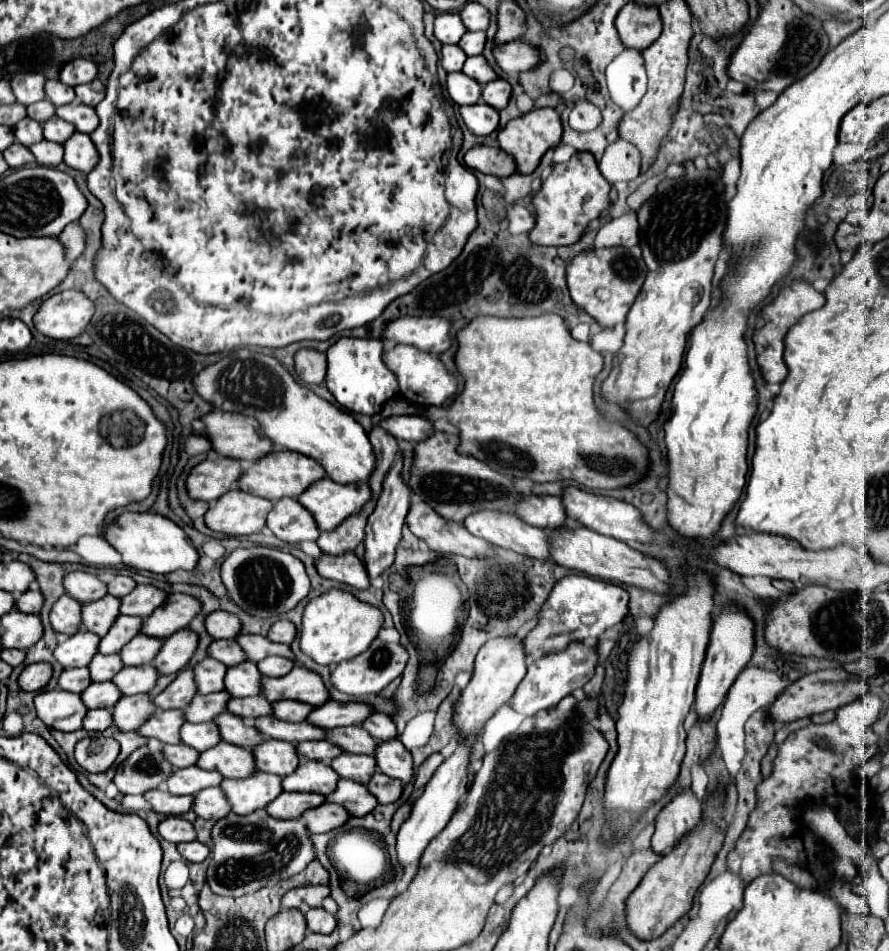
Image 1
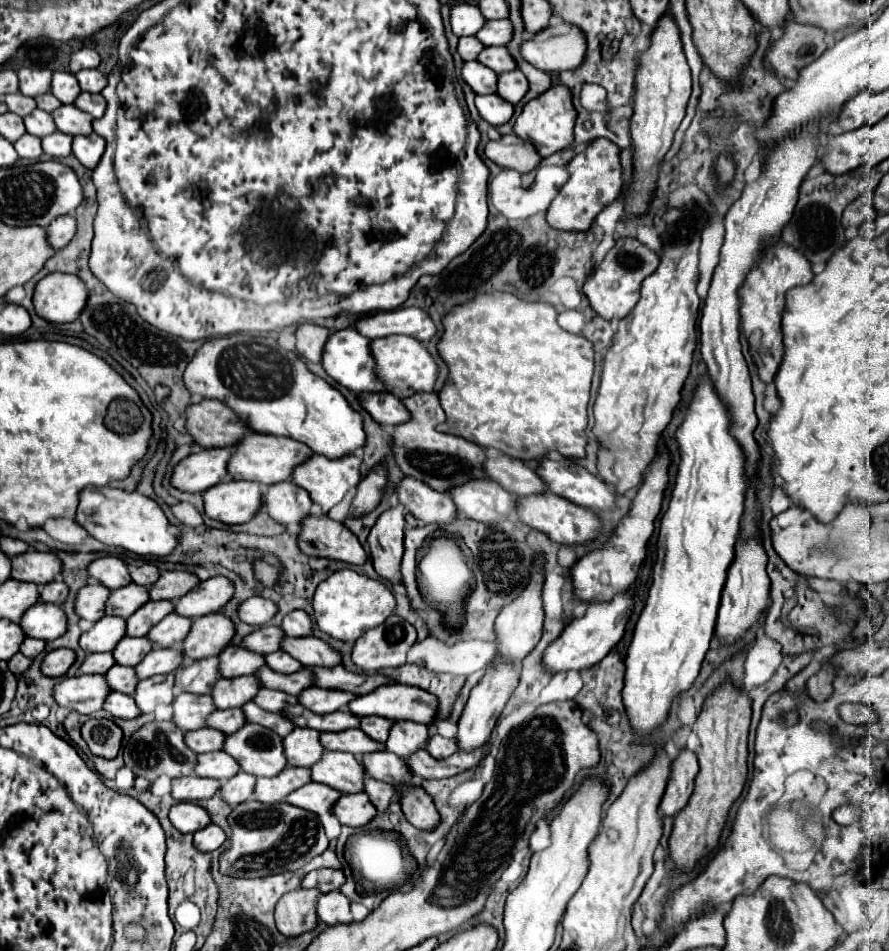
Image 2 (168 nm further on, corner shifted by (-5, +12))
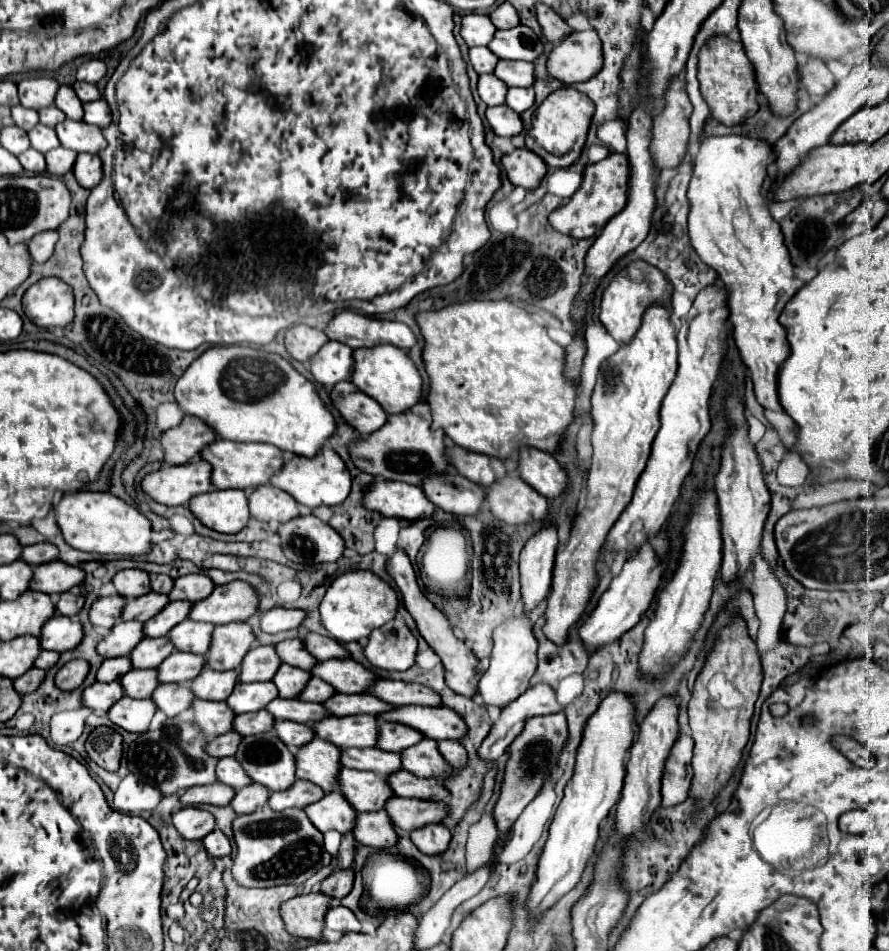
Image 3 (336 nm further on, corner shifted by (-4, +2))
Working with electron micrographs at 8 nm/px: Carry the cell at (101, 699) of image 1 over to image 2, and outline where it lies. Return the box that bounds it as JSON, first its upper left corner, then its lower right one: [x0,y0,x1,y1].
[105,665,139,695]

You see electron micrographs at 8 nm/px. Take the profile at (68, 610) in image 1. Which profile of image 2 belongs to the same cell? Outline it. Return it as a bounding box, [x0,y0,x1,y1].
[75,585,111,621]

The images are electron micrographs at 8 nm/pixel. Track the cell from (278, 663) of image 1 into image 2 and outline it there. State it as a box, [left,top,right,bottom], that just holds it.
[265,651,303,675]

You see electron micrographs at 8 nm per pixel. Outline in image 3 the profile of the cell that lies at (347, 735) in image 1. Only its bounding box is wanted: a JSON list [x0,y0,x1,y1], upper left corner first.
[376,723,422,751]

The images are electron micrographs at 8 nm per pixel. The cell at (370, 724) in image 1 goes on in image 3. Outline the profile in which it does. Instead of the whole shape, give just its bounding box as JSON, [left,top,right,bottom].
[400,737,452,779]

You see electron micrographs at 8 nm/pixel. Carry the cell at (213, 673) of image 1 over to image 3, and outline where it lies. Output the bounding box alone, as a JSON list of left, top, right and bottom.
[238,647,280,683]

